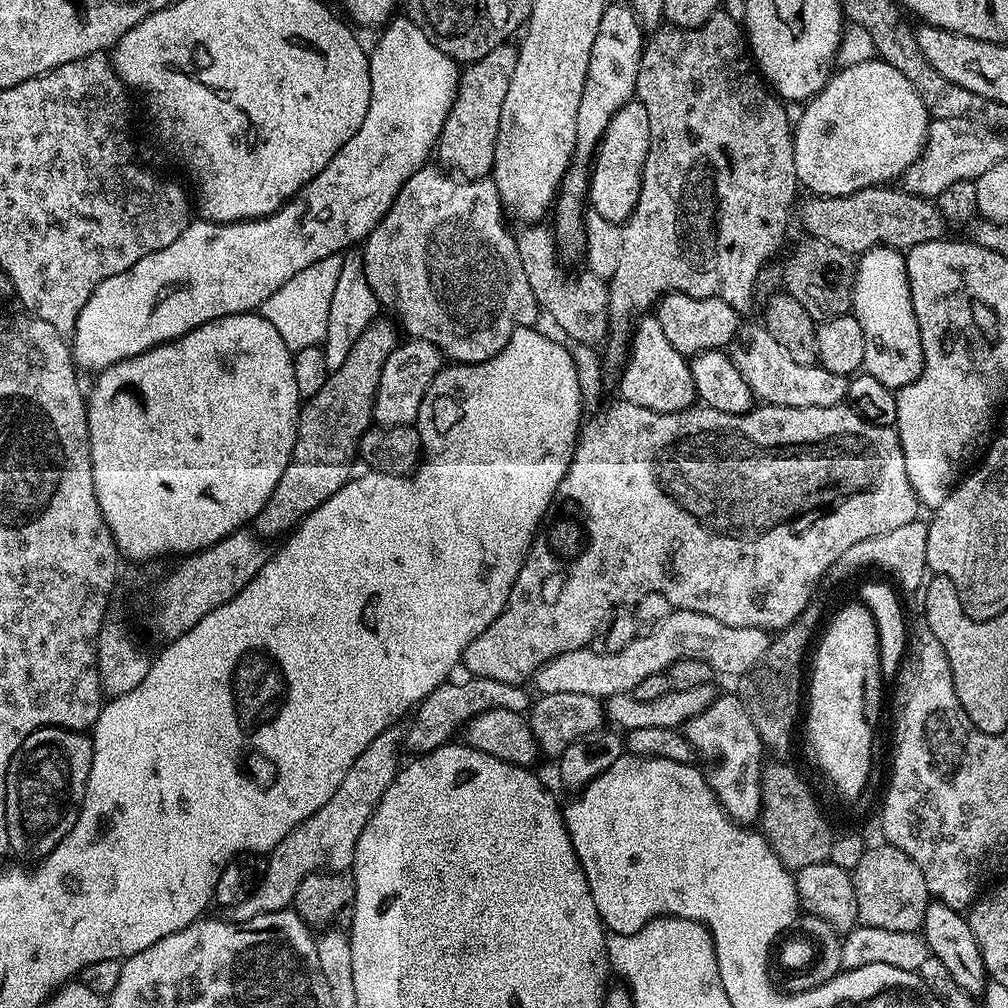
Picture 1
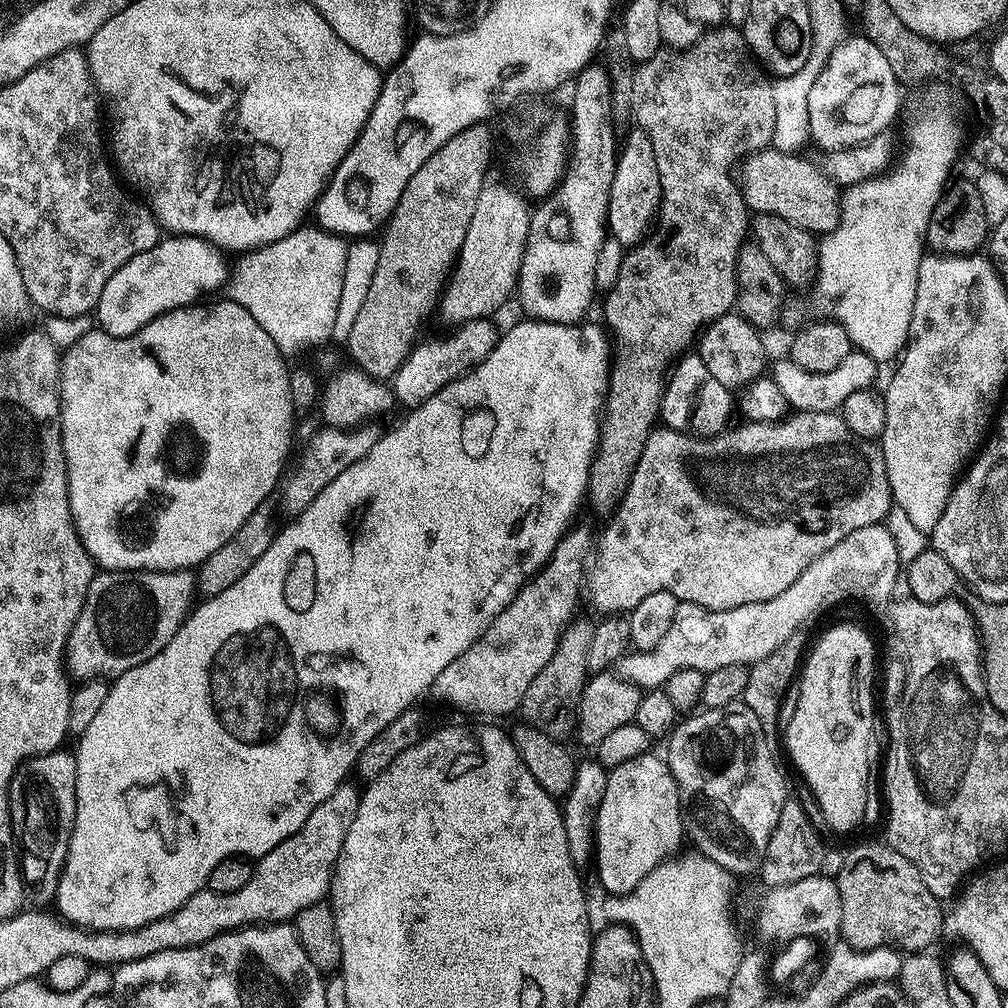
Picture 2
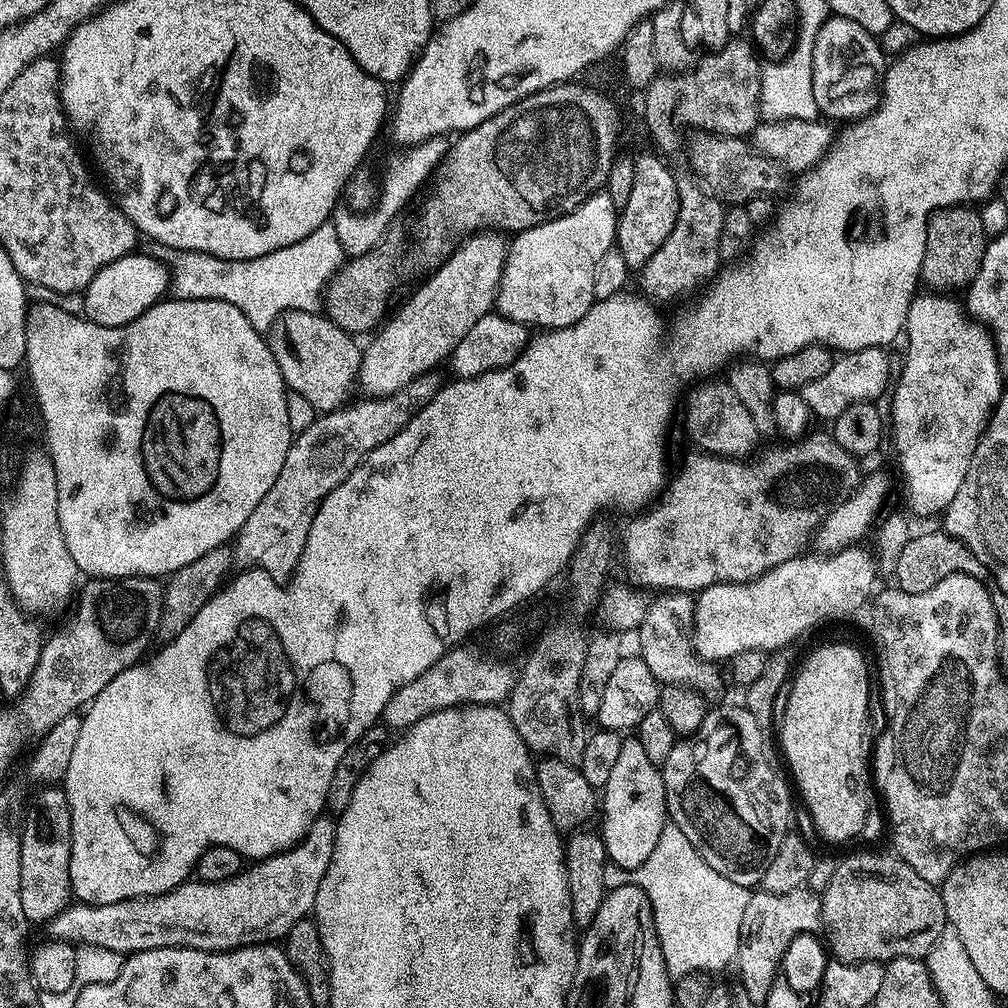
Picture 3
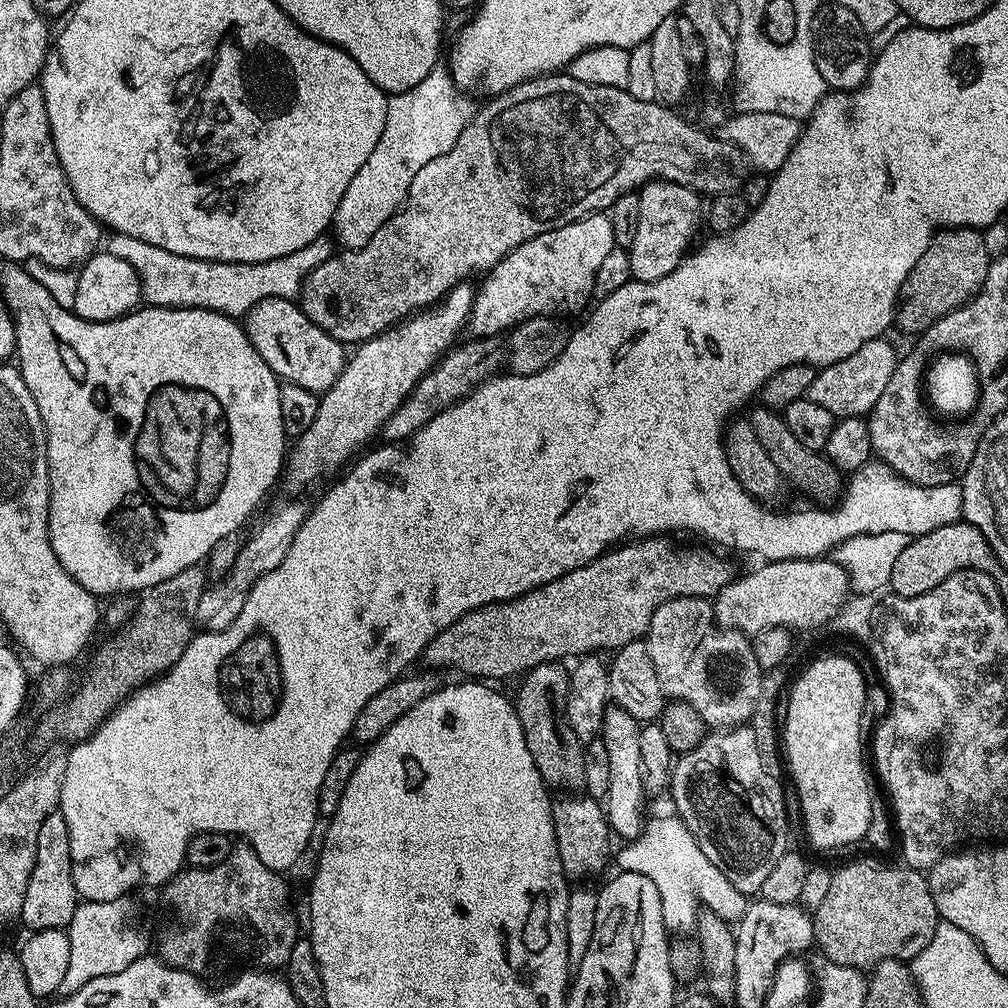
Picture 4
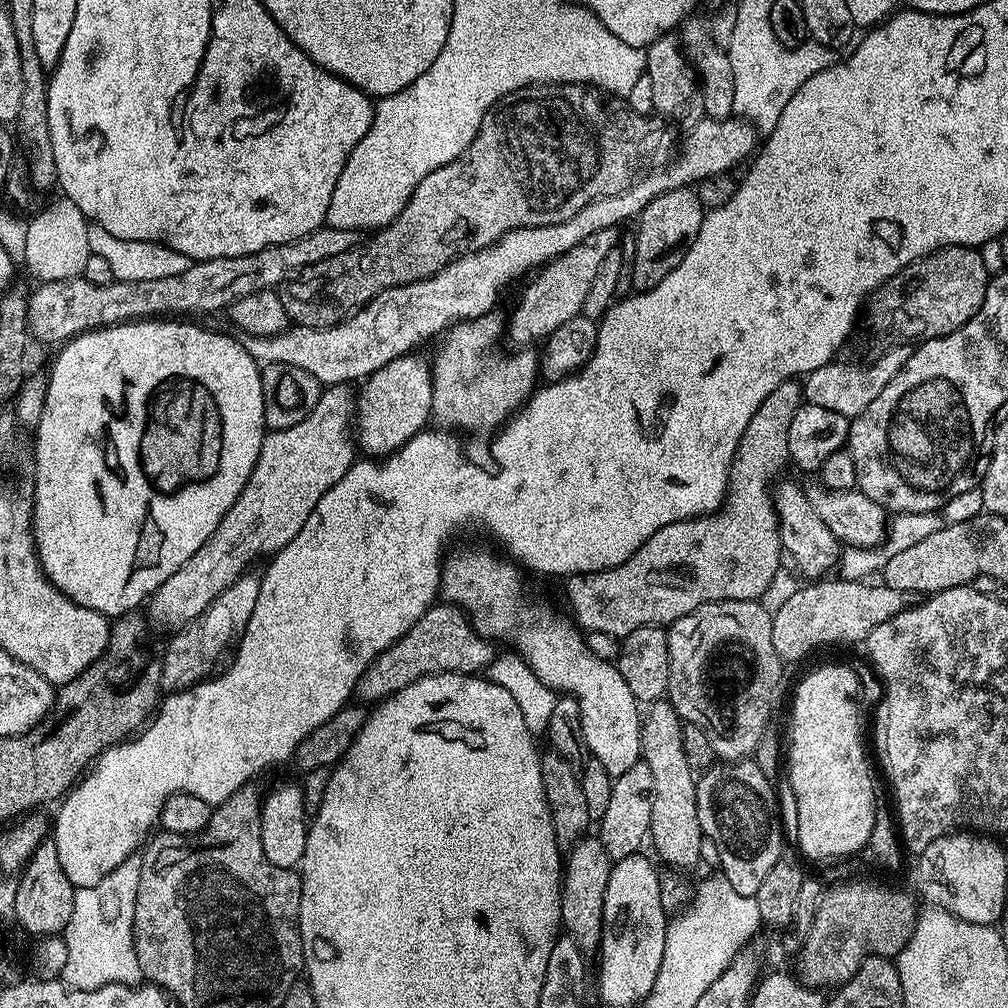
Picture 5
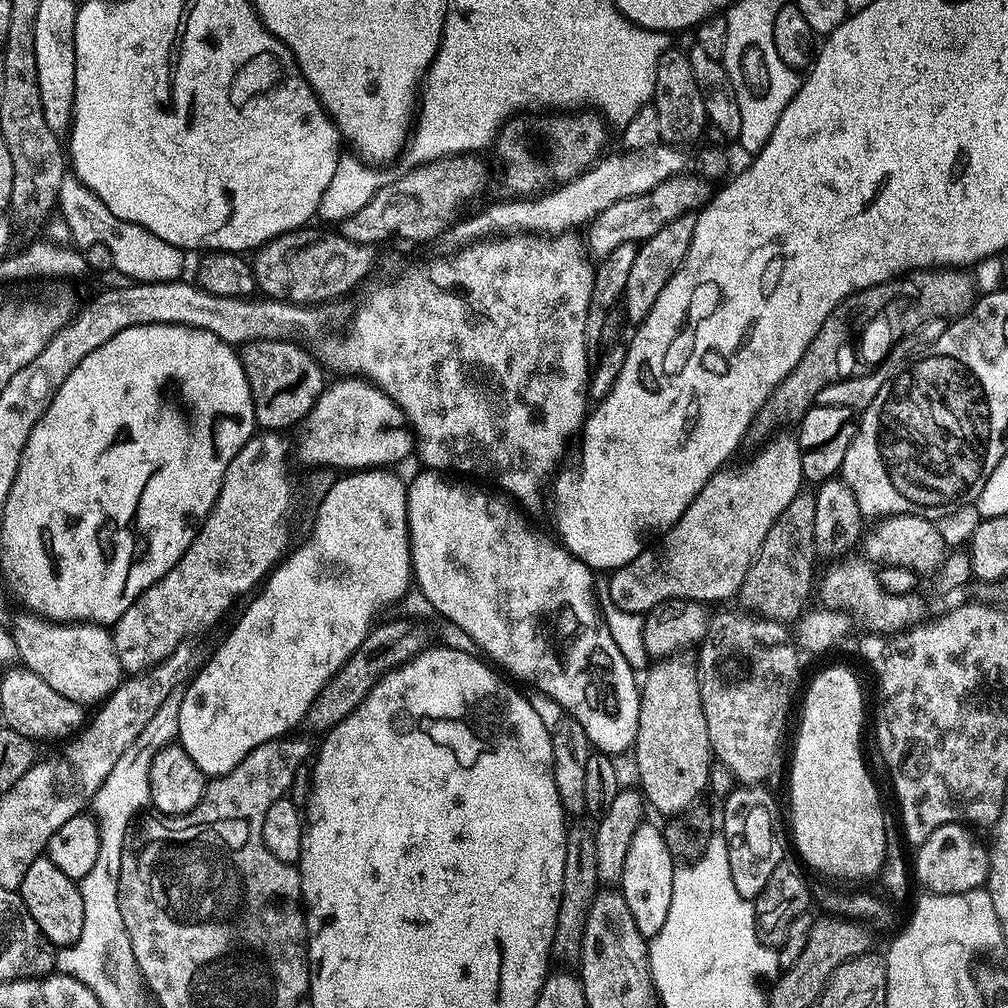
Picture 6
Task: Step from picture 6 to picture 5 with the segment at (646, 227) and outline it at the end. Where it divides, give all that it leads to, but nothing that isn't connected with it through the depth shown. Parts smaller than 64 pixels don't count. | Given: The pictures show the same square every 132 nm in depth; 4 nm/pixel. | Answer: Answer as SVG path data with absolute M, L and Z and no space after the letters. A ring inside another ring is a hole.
M616 228L598 230L596 234L590 234L583 244L574 246L539 269L527 281L529 284L525 286L512 318L506 322L506 340L508 336L509 342L516 344L512 346L524 350L532 346L535 340L543 341L551 332L558 330L562 322L570 322L570 318L581 315L586 294L590 294L590 286L594 286L594 278L598 278L602 262L613 255L620 238L621 233Z

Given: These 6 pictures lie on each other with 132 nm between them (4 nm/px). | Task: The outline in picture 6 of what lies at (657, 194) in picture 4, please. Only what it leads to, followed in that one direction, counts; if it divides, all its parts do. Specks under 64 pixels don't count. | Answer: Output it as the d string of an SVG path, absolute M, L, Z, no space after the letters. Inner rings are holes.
M696 212L682 213L666 222L666 226L658 230L658 234L637 247L634 267L630 270L630 278L626 278L626 290L622 297L629 325L644 323L646 314L650 314L650 310L654 310L654 302L658 302L658 294L662 294L666 282L670 282L672 275L680 269L680 263L686 258L686 250L690 250L690 242L694 238L696 218Z

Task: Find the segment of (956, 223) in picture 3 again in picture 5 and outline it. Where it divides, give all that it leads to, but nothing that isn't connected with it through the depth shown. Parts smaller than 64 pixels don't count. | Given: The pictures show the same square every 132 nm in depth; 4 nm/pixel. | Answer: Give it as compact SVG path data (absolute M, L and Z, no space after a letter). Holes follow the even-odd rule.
M946 246L934 250L930 254L926 254L922 258L918 258L914 262L910 262L898 274L894 274L881 288L876 289L872 293L870 299L866 304L866 316L868 312L868 340L872 344L884 344L880 346L895 346L898 344L912 344L913 342L923 342L926 340L933 340L936 336L945 336L954 330L958 330L966 322L970 322L970 318L974 318L974 314L978 314L978 310L982 306L982 302L986 298L986 290L988 289L988 282L990 274L986 270L986 265L982 262L982 254L979 248L967 248L966 246Z

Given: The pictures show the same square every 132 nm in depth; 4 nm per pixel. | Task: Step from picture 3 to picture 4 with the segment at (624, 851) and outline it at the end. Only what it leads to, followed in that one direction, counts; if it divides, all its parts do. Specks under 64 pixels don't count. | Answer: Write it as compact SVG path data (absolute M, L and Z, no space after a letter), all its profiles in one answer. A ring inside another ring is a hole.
M612 706L604 713L602 739L606 746L606 758L610 758L610 790L606 797L608 825L624 842L640 835L646 823L646 816L643 816L646 793L642 786L642 761L638 751L641 727L641 721L635 720L621 708Z

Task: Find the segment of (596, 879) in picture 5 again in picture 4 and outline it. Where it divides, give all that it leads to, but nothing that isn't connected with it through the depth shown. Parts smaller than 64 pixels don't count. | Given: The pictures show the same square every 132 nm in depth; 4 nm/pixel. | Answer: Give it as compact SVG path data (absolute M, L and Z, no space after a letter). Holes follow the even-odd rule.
M566 794L564 798L557 797L552 805L552 817L554 818L555 841L558 842L559 860L564 867L564 875L576 882L584 882L587 876L596 876L603 870L604 864L610 858L612 845L612 831L608 825L607 811L603 805L587 794Z

